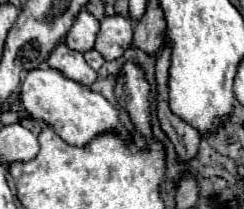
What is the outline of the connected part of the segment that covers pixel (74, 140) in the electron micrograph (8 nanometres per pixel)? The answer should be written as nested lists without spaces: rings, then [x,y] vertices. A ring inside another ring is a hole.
[[[57,69],[27,71],[25,79],[21,81],[21,103],[33,119],[43,119],[45,123],[53,125],[53,131],[75,147],[87,145],[101,131],[115,131],[121,137],[129,139],[127,127],[117,119],[117,109],[101,93],[95,93],[87,85],[67,79]]]

